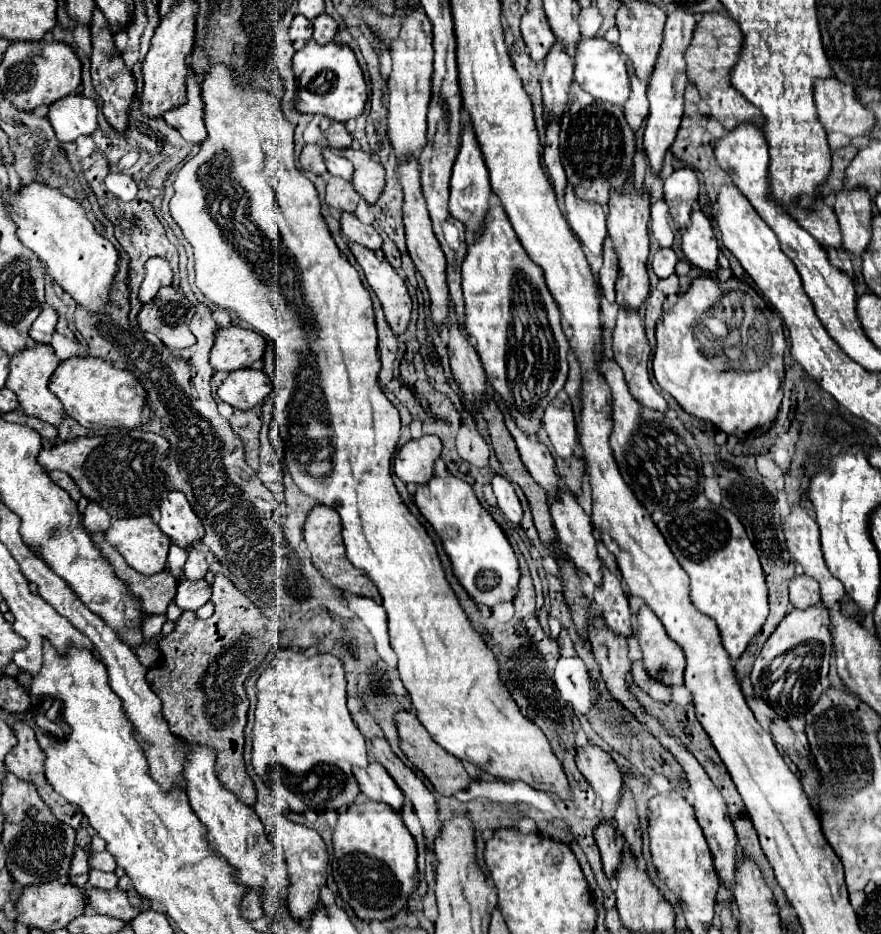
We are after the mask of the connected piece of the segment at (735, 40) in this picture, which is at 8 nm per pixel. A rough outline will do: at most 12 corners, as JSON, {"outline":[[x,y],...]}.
{"outline":[[707,12],[683,58],[687,80],[727,130],[763,124],[727,80],[743,34]]}

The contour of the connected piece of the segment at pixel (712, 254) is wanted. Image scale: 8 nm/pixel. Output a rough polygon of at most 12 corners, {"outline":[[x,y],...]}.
{"outline":[[703,212],[691,214],[683,234],[685,258],[717,270],[719,242]]}

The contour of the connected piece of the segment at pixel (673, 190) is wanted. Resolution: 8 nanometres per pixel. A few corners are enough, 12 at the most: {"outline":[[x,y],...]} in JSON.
{"outline":[[691,168],[665,178],[665,202],[673,220],[689,226],[699,196]]}

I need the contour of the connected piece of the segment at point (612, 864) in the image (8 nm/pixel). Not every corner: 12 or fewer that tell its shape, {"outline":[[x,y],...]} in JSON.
{"outline":[[599,824],[595,840],[601,850],[603,870],[615,878],[623,856],[623,840],[615,828]]}

